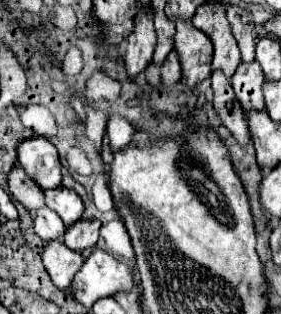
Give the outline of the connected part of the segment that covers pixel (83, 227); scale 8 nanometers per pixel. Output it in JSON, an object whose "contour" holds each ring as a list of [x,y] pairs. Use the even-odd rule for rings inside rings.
{"contour":[[[79,219],[79,223],[73,223],[67,227],[63,243],[73,251],[83,251],[87,247],[95,247],[95,243],[99,239],[99,227],[101,227],[99,219],[93,219],[93,221]]]}

